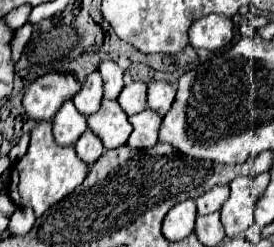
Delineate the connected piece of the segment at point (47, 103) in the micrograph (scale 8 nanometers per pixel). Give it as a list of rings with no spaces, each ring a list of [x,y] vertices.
[[[47,73],[37,77],[23,95],[23,107],[35,121],[51,121],[63,101],[73,99],[81,89],[81,83],[71,73]]]

